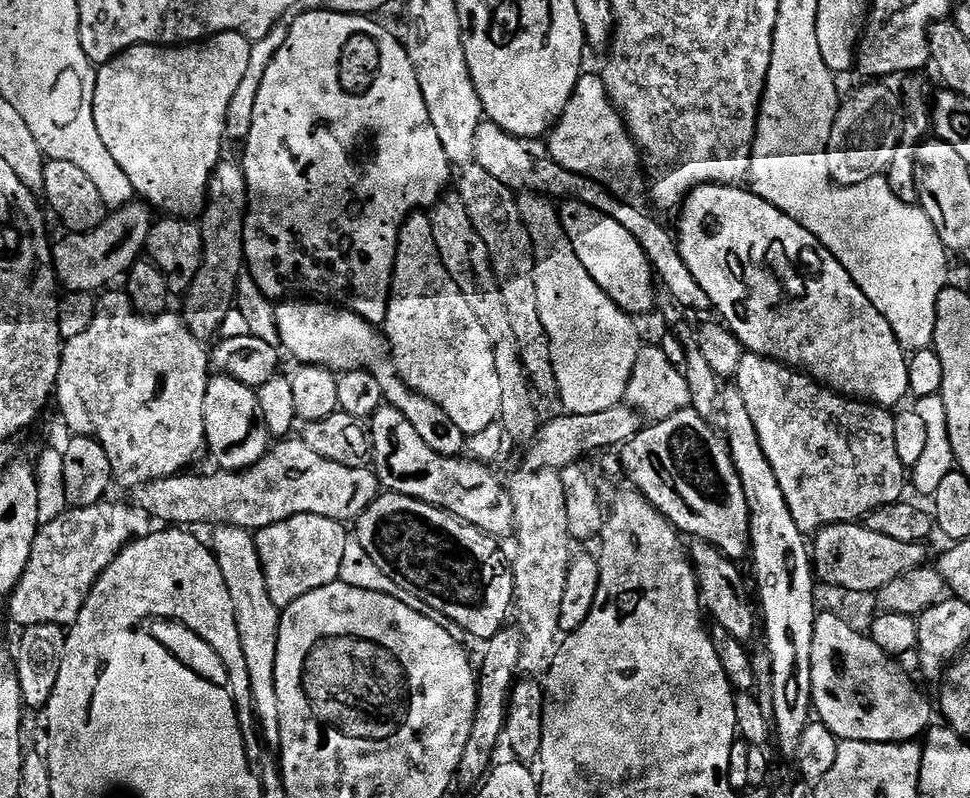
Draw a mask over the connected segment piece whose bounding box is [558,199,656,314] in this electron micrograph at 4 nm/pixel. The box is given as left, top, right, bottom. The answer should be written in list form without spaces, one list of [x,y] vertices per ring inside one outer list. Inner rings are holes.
[[[565,199],[558,208],[574,252],[586,266],[590,278],[613,300],[623,312],[648,312],[656,304],[656,288],[652,285],[654,269],[647,252],[621,223],[604,213],[597,212],[577,200]]]

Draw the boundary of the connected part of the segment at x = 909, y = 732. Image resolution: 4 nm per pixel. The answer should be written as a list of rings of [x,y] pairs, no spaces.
[[[821,611],[813,630],[813,650],[810,657],[810,682],[812,702],[817,717],[841,741],[857,740],[868,743],[906,743],[919,741],[933,727],[934,704],[924,697],[924,692],[912,681],[912,676],[900,665],[897,657],[887,653],[871,635],[851,628],[840,616]]]

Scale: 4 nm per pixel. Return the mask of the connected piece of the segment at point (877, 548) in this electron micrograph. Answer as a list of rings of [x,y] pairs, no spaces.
[[[860,522],[832,524],[822,528],[815,533],[814,545],[815,571],[838,584],[844,592],[879,593],[890,582],[894,582],[894,578],[902,578],[902,574],[923,568],[929,563],[923,543],[900,542],[898,538],[890,538],[890,534],[878,534]]]

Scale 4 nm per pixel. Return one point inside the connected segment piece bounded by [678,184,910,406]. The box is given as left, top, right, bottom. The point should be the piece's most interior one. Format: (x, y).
(781, 290)

